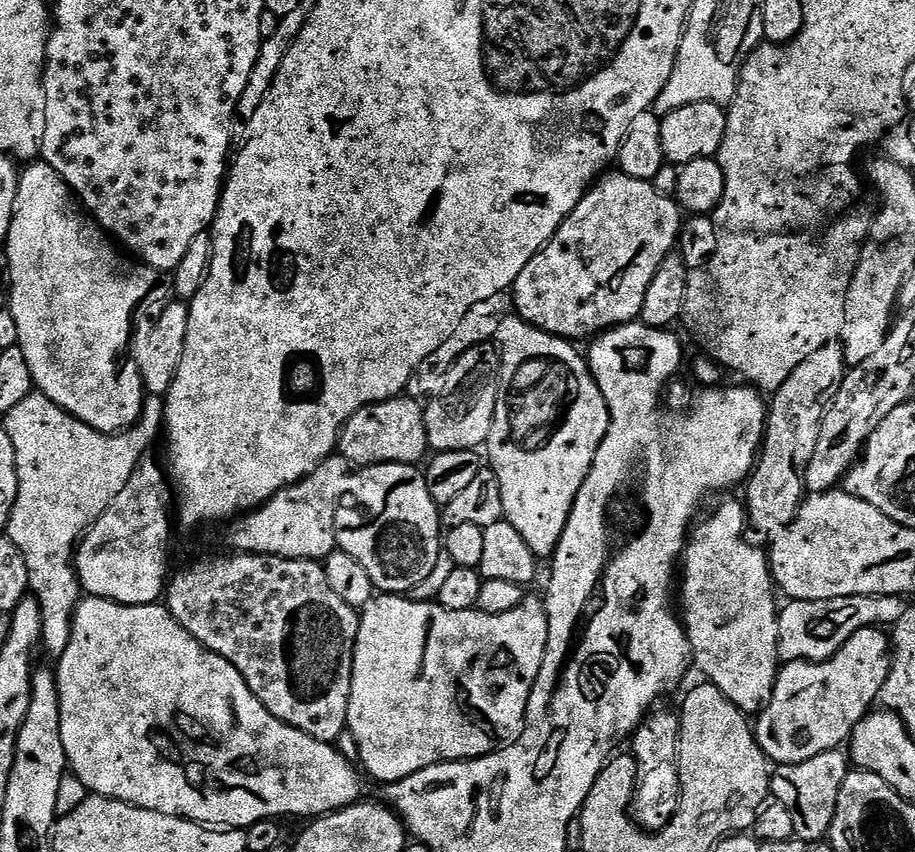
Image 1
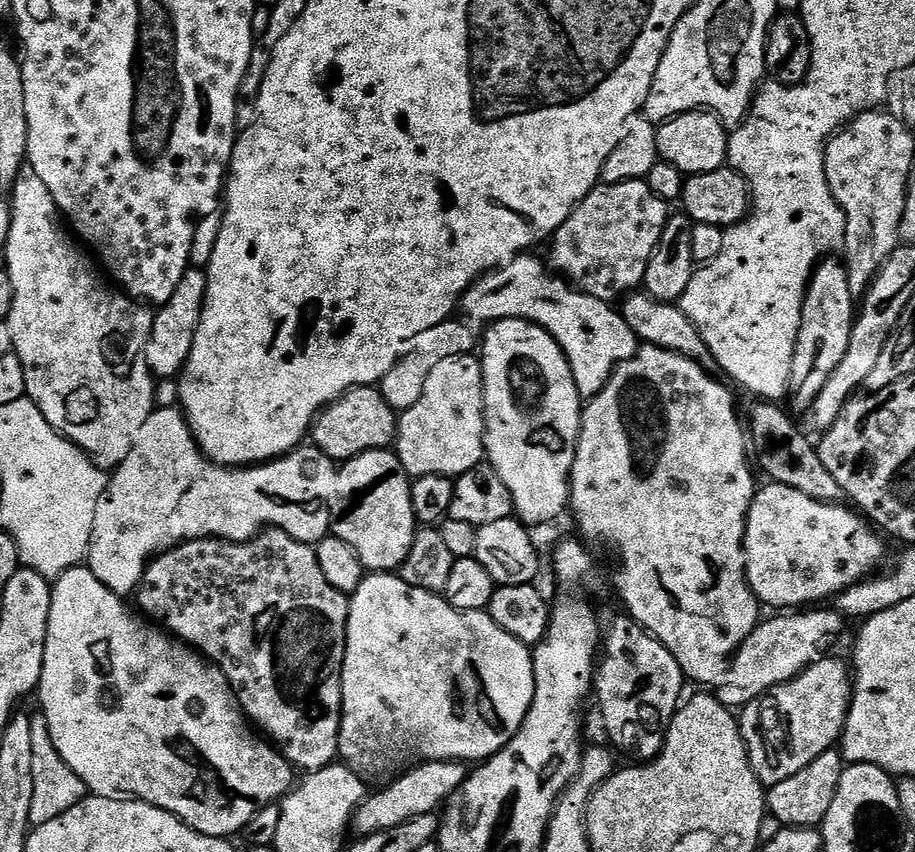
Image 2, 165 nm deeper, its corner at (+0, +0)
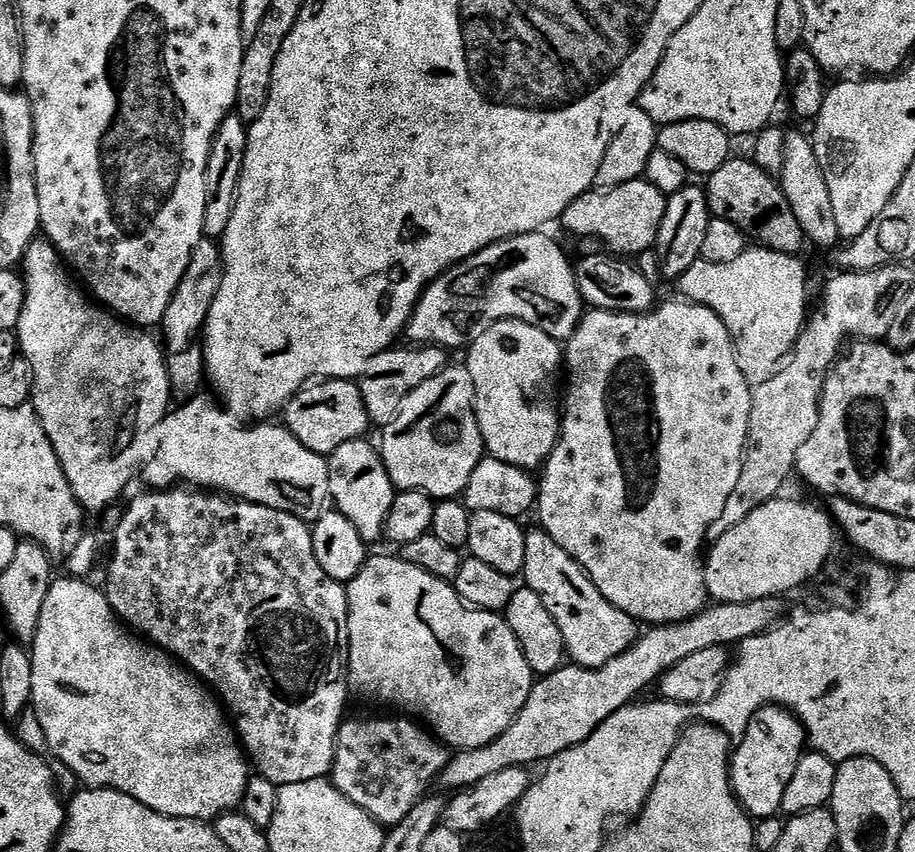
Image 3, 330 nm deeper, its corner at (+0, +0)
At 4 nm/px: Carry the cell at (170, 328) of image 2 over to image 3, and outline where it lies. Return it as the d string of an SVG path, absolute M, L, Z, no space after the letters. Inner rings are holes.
M212 238L200 240L198 246L194 246L194 254L190 254L190 266L186 266L186 274L182 274L182 282L178 282L174 298L170 298L170 306L166 306L162 321L162 340L169 353L193 347L195 340L192 339L195 336L197 339L203 333L210 306L214 306L214 298L218 294L218 286L222 286L223 273L224 254L221 245Z

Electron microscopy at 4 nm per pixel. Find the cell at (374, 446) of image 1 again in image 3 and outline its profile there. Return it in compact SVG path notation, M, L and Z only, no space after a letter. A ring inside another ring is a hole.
M320 380L319 382L309 383L300 389L291 400L288 401L283 409L283 423L289 432L306 446L306 450L314 450L314 454L322 457L331 456L338 446L346 446L346 442L354 442L365 435L364 431L370 428L370 421L366 414L366 402L362 402L359 383L350 380Z

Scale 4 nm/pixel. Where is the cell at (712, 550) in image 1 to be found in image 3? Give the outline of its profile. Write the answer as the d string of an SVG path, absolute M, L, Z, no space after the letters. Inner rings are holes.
M683 298L675 299L669 304L661 303L651 312L644 312L640 316L621 312L585 311L580 325L566 341L562 352L566 380L568 376L568 397L565 400L563 397L562 400L560 437L556 439L554 450L544 461L538 476L539 527L550 538L554 538L554 542L558 542L558 546L562 546L562 550L566 550L570 558L574 558L577 566L583 568L594 586L598 586L598 590L610 603L644 626L677 624L690 616L697 616L709 603L710 597L704 581L705 561L702 552L700 556L700 547L706 544L710 526L714 526L714 521L721 516L726 507L726 498L730 498L730 493L734 491L734 485L742 474L752 405L750 382L738 366L736 346L722 318L718 318L718 314L714 314L714 310L706 306L693 304Z

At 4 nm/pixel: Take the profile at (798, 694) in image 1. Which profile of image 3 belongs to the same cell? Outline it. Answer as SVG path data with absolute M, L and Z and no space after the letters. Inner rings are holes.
M787 707L763 708L750 718L750 726L746 726L737 744L740 745L737 748L735 745L730 756L732 793L753 821L769 820L780 812L782 794L786 794L790 777L806 751L804 727L795 712L789 712Z

